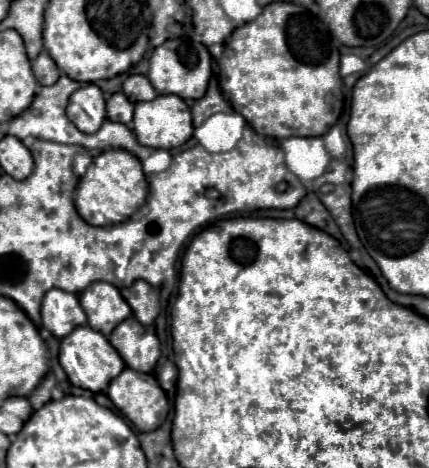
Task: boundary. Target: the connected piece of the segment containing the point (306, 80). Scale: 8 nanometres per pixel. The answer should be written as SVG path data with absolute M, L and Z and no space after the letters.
M270 3L264 11L250 23L234 29L230 39L224 45L224 53L218 59L218 83L232 105L248 125L264 135L274 139L286 137L320 137L338 121L342 111L342 77L338 73L338 47L330 47L328 31L316 23L314 15L296 3Z

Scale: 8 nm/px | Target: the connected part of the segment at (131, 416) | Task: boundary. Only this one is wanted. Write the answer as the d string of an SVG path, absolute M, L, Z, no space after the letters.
M126 367L124 373L120 373L120 377L116 377L116 381L112 381L112 385L108 387L108 397L122 416L127 417L139 432L154 431L156 427L160 427L164 423L164 419L168 415L168 399L164 395L164 391L160 389L156 377L150 373L139 373Z

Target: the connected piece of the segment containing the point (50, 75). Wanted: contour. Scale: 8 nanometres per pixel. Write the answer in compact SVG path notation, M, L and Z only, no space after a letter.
M42 51L32 61L32 71L34 71L34 77L38 79L40 85L54 85L58 81L58 77L60 77L60 69L52 61L52 57L48 57L46 51Z

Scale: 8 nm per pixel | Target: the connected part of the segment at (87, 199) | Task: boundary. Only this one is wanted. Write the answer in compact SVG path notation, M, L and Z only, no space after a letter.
M110 149L92 159L76 191L76 209L80 217L90 225L114 225L130 219L130 215L144 205L148 193L146 175L142 163L124 149Z

